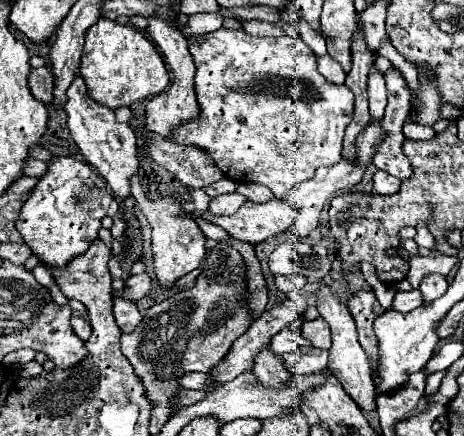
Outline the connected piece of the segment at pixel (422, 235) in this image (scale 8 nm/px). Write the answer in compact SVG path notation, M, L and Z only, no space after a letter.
M418 221L418 225L416 225L416 237L414 237L414 241L420 245L420 247L426 247L426 249L430 249L430 251L434 251L434 245L436 245L436 241L434 241L434 237L432 237L432 233L428 231L428 223L426 221Z

